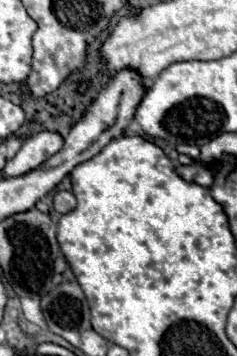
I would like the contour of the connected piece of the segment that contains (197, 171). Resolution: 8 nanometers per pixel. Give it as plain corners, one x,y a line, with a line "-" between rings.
192,163
192,165
178,165
176,173
188,181
188,183
198,183
202,187
210,187
214,181
214,171
204,165
204,163

